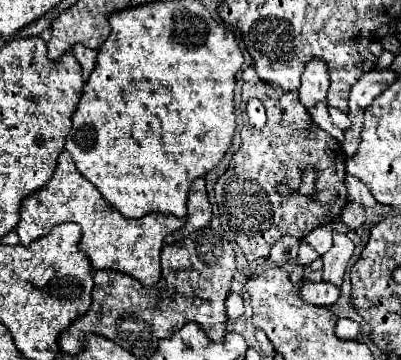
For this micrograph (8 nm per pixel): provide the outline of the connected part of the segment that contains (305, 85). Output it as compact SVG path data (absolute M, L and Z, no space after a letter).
M314 57L306 63L302 71L302 85L298 89L302 105L310 109L318 101L326 99L326 91L330 87L330 77L328 77L328 63L322 61L320 57Z

